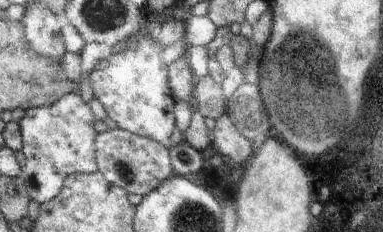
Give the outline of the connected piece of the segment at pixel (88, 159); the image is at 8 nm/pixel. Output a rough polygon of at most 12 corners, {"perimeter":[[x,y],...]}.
{"perimeter":[[75,92],[18,121],[29,196],[97,172],[93,111]]}

